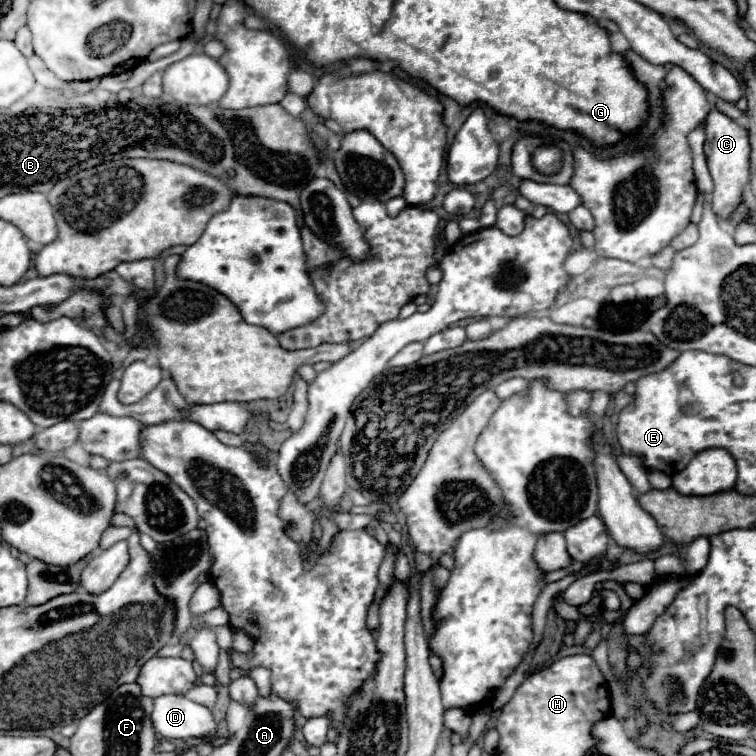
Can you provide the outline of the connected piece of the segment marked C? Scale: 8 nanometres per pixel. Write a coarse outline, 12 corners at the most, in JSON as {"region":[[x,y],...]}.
{"region":[[712,110],[704,154],[712,210],[730,218],[750,170],[748,130]]}

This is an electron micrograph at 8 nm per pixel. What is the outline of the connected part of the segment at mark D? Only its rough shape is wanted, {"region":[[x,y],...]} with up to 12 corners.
{"region":[[176,694],[154,698],[152,724],[168,740],[210,738],[206,706]]}

